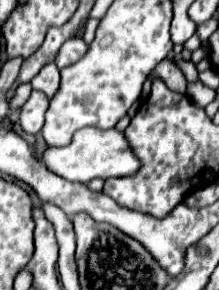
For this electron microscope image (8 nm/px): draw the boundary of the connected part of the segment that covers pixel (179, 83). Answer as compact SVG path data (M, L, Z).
M172 59L160 61L156 65L156 69L148 75L148 79L144 81L144 87L142 87L142 99L148 97L150 85L152 85L154 79L162 79L166 83L166 87L170 87L176 93L184 93L186 91L186 77L184 77L184 73L180 71L180 67Z

